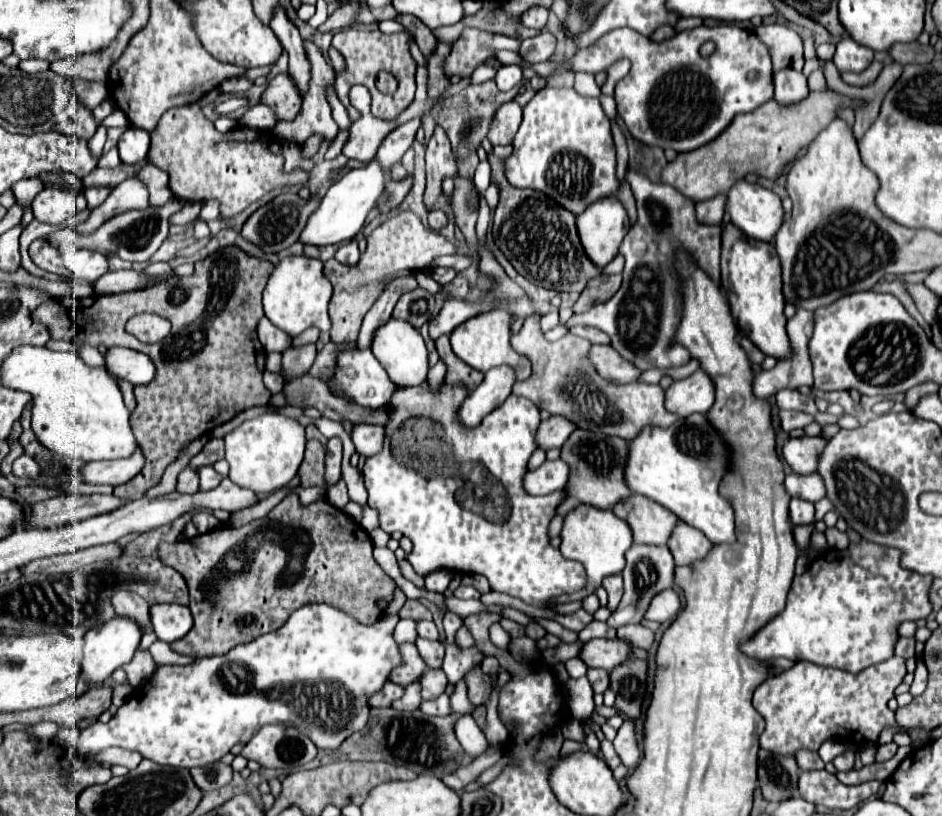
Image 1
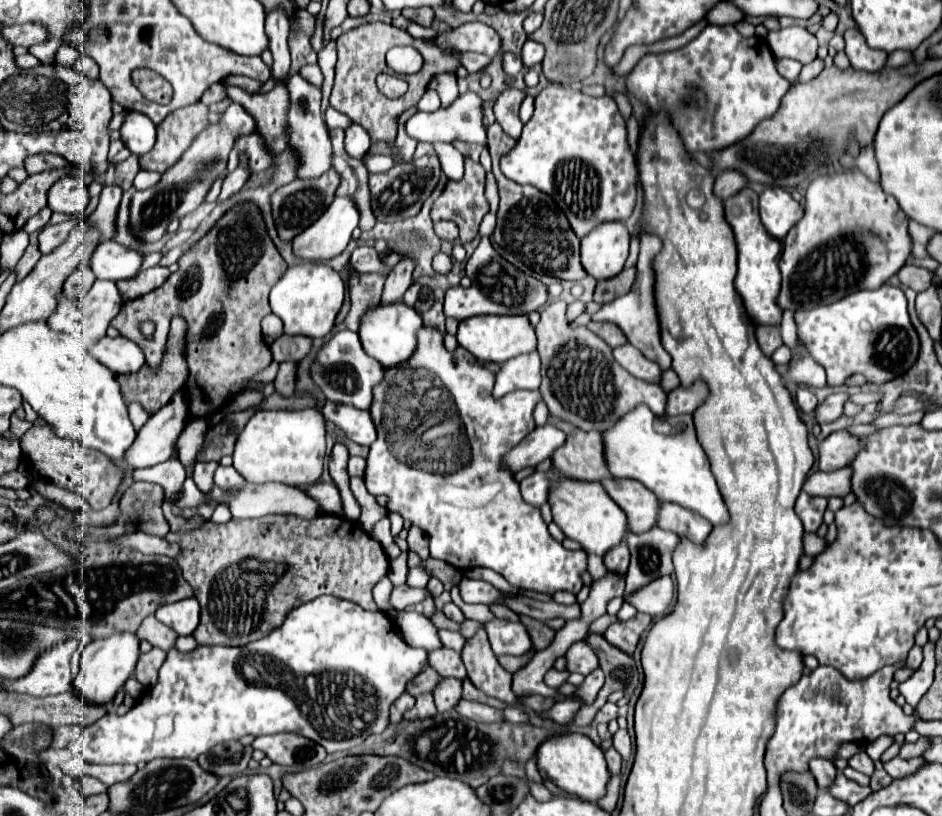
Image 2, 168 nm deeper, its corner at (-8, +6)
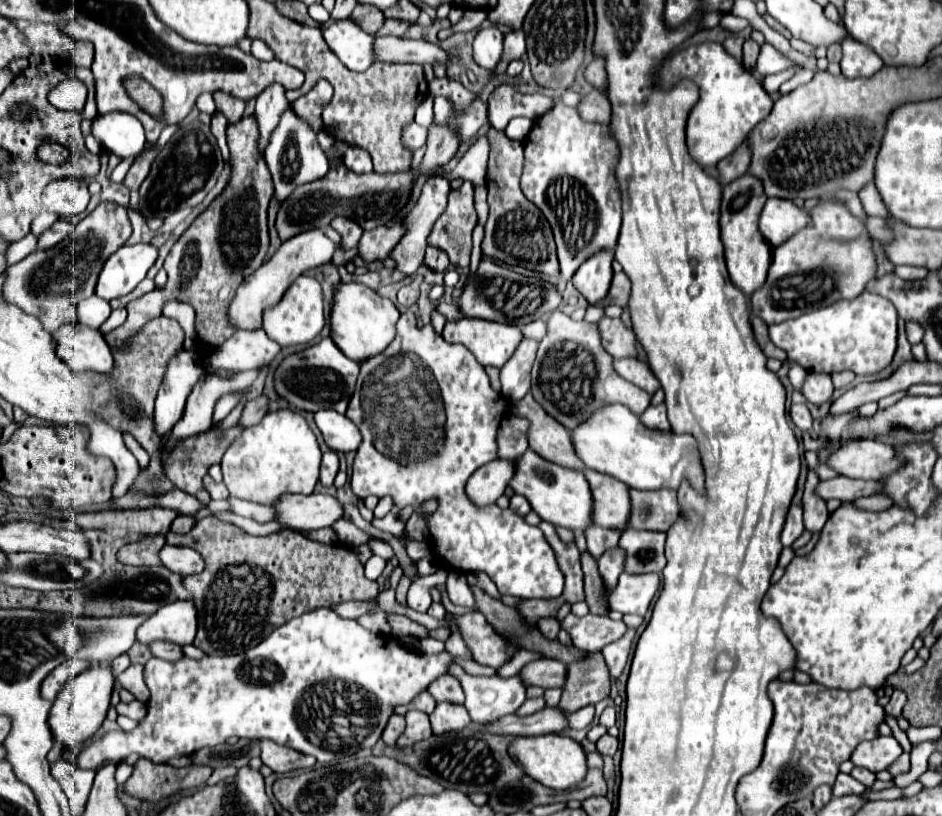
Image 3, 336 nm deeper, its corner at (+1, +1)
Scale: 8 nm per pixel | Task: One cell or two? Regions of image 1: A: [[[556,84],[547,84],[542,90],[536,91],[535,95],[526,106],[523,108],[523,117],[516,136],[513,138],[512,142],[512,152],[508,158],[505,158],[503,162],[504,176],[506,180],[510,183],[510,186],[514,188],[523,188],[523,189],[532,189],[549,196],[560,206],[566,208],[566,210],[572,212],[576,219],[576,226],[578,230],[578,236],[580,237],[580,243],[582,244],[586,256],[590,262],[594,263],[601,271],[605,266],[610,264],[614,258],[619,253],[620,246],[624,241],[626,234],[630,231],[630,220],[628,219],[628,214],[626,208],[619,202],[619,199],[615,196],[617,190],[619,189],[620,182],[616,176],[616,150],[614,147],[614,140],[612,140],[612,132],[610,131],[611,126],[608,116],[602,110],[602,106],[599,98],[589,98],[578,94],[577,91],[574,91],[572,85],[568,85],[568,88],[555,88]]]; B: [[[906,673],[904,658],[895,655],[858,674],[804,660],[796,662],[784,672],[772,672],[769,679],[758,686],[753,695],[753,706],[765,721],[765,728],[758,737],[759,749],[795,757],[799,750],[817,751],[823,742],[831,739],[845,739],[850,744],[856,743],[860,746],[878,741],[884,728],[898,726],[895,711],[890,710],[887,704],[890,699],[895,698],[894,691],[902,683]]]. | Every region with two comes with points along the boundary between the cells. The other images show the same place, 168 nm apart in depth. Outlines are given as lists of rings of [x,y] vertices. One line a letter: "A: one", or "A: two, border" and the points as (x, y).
A: two, border (615, 196), (596, 199), (576, 216)
B: one

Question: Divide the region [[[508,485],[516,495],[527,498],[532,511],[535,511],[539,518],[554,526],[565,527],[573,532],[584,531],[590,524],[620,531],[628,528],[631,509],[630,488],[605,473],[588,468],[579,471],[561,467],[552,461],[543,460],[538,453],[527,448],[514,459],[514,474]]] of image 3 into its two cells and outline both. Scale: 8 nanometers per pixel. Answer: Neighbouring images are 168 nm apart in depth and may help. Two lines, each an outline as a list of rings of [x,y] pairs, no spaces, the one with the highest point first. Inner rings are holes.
[[[527,448],[523,454],[514,459],[514,474],[508,485],[516,495],[523,495],[527,498],[532,511],[535,511],[539,518],[554,526],[565,527],[574,532],[574,530],[584,531],[590,524],[593,524],[593,499],[584,470],[561,467],[552,461],[543,460],[538,453]]]
[[[585,468],[584,474],[593,499],[593,524],[601,528],[625,531],[631,509],[629,486],[592,469]]]

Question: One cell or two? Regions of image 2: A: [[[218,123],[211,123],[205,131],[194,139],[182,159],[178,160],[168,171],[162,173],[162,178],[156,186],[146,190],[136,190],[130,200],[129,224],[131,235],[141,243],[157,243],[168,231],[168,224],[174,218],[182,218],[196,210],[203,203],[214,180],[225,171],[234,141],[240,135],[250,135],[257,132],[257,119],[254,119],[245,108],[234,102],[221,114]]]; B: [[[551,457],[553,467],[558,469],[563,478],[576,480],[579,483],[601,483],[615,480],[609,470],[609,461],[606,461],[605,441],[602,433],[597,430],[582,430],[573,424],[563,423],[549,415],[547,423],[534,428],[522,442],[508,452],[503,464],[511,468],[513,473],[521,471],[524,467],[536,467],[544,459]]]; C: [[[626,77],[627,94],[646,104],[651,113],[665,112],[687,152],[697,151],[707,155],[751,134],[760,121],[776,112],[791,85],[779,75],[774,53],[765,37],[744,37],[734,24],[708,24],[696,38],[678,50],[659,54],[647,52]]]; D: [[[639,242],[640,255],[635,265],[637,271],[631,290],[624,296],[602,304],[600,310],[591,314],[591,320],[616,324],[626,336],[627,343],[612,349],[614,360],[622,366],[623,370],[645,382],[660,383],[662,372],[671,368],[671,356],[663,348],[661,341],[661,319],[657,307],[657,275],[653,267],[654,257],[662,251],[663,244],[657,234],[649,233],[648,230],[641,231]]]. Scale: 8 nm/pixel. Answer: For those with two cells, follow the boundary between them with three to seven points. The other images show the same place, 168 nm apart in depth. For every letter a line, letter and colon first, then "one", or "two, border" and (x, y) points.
A: one
B: two, border (547, 423), (556, 424), (565, 434), (565, 441), (552, 456)
C: one
D: two, border (627, 343), (634, 345), (645, 357), (653, 360), (663, 370)

